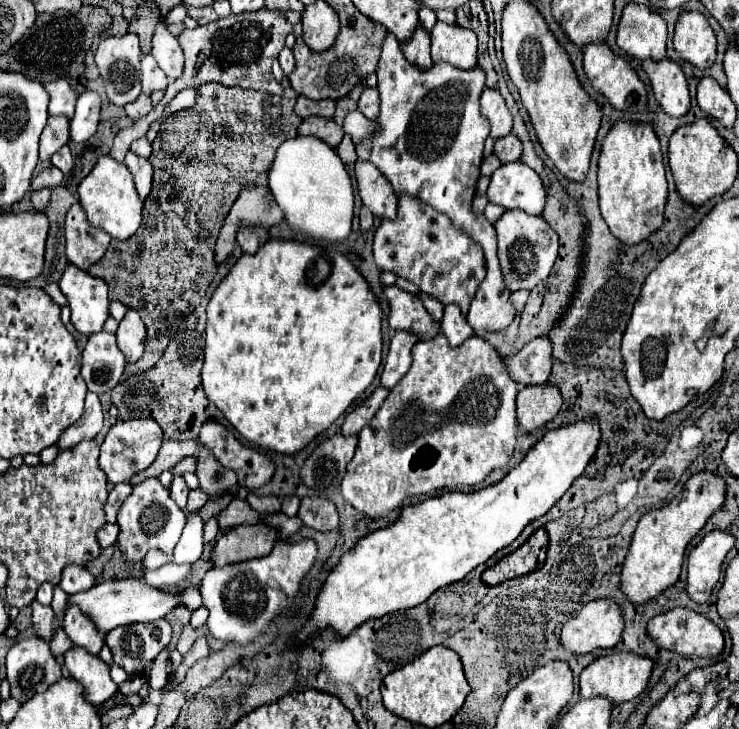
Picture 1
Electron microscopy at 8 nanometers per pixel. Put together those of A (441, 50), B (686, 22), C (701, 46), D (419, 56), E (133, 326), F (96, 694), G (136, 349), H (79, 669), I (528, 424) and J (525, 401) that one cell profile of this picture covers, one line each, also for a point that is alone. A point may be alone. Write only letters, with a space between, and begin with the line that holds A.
A
B C
D
E G
F H
I J

